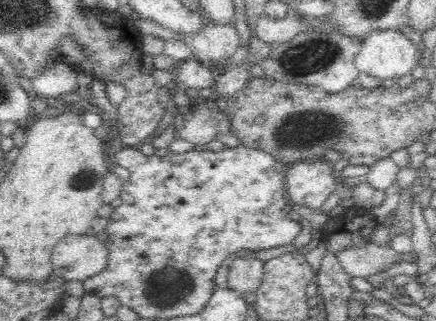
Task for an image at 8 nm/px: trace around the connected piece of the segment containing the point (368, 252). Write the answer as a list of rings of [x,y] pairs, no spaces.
[[[371,241],[361,247],[348,247],[339,250],[336,258],[350,277],[367,278],[379,274],[401,262],[415,262],[418,259],[413,252],[398,254],[391,246],[379,246]]]

